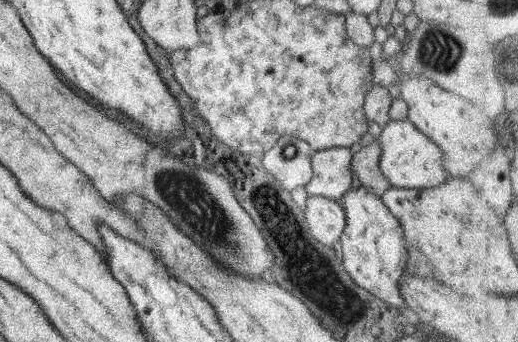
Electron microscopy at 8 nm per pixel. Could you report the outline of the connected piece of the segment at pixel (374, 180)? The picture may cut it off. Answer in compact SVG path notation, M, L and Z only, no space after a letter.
M375 139L372 144L361 147L351 160L351 168L355 172L355 177L359 179L359 183L369 193L379 196L383 196L385 190L391 186L379 169L381 152L381 145L378 139Z

